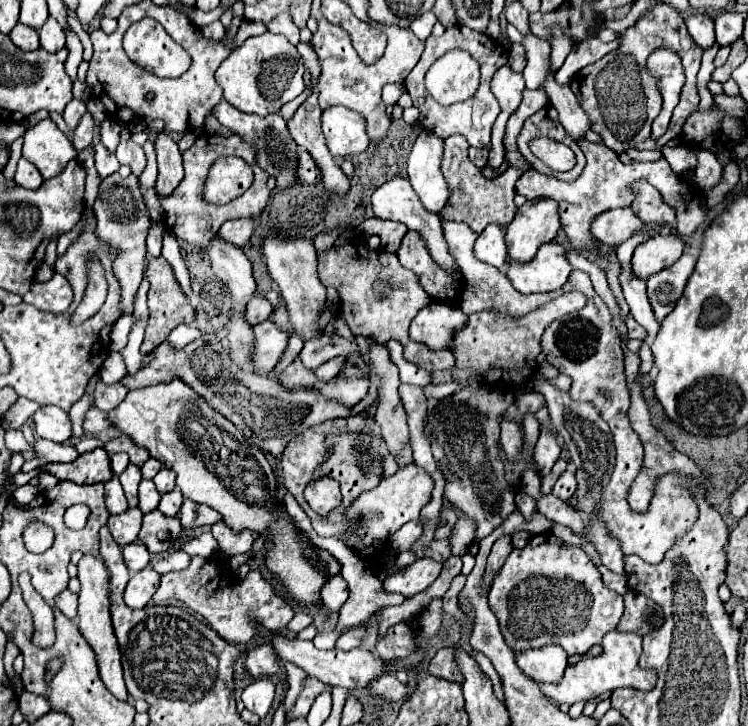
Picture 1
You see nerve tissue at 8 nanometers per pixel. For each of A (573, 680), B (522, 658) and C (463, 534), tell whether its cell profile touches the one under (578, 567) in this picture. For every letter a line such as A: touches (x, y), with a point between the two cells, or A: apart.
A: touches (607, 633)
B: touches (546, 645)
C: apart

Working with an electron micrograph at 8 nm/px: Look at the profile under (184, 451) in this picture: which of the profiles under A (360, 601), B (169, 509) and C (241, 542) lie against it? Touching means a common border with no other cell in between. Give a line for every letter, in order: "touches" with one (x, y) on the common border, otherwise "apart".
A: touches (311, 541)
B: touches (180, 490)
C: touches (234, 529)

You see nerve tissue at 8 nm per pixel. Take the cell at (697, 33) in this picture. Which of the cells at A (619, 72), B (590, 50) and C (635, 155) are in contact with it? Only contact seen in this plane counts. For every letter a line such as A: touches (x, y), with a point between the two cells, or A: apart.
A: touches (691, 36)
B: apart
C: apart

